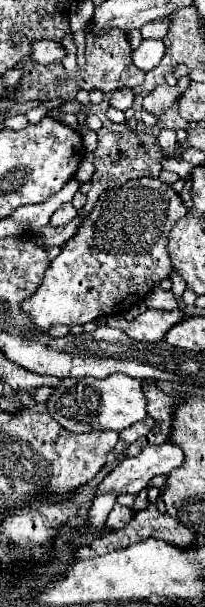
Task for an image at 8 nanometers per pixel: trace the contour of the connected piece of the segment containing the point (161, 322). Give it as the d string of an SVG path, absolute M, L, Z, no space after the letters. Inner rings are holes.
M145 310L139 314L135 320L127 322L123 318L121 330L131 338L131 340L141 340L141 342L159 342L163 340L165 332L175 326L179 320L183 320L183 310Z

